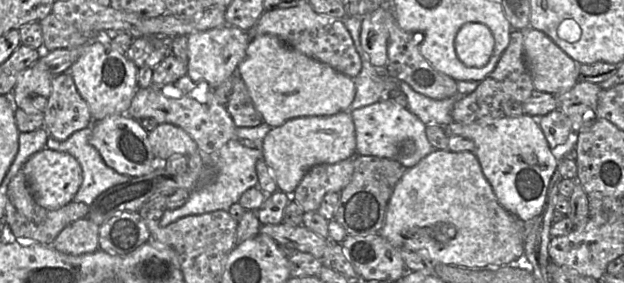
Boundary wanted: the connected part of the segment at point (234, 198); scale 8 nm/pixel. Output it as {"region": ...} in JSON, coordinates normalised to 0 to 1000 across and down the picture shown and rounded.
{"region":[[[426,435],[410,449],[378,449],[373,488],[348,534],[324,541],[325,580],[346,597],[346,633],[341,647],[306,678],[304,703],[288,735],[264,739],[256,777],[256,799],[268,795],[303,760],[319,760],[348,742],[367,746],[369,731],[383,714],[388,686],[413,654],[410,572],[421,562],[421,498],[436,456]]]}

